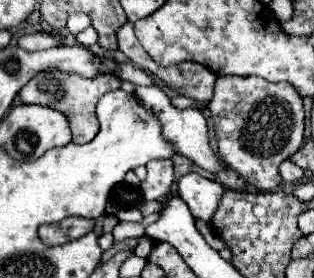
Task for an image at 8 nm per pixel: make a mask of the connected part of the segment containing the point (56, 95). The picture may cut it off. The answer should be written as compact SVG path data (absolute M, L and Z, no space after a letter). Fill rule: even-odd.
M48 71L48 73L42 73L38 75L38 79L26 83L20 91L20 101L22 103L36 103L36 105L48 105L52 109L58 109L62 111L68 121L70 121L70 129L72 129L72 143L90 143L96 133L100 131L98 129L98 119L96 119L96 103L98 99L112 91L112 89L118 89L120 87L120 79L116 75L102 75L102 77L94 77L94 79L82 79L78 75L68 75L68 73L62 73L62 71Z

